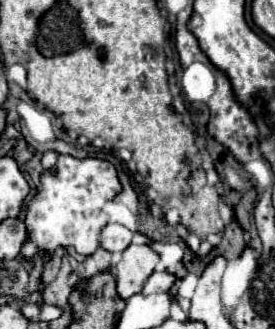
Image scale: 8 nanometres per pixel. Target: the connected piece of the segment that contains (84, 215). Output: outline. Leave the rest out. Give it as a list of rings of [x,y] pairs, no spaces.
[[[66,154],[58,156],[56,174],[44,172],[42,188],[30,200],[30,204],[26,206],[26,226],[28,226],[30,238],[22,246],[22,256],[30,258],[38,250],[54,250],[58,246],[66,246],[66,248],[74,246],[76,252],[82,254],[82,256],[94,254],[96,248],[100,246],[100,232],[108,224],[108,214],[104,212],[104,206],[106,206],[106,202],[114,200],[120,192],[122,192],[122,184],[120,184],[120,178],[118,178],[118,170],[112,162],[108,162],[104,158],[78,160],[78,158],[66,156]]]

